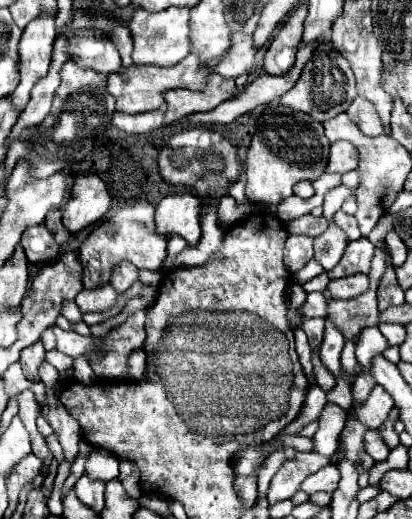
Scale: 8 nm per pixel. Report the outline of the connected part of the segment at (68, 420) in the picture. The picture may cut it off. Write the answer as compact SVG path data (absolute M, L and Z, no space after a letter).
M57 386L47 390L47 398L45 398L47 406L49 406L49 424L53 428L53 434L57 434L59 444L63 448L65 460L69 464L73 464L73 460L79 454L79 440L81 440L81 428L77 424L75 418L71 418L71 414L67 412L67 408L61 404L61 400L57 398Z

